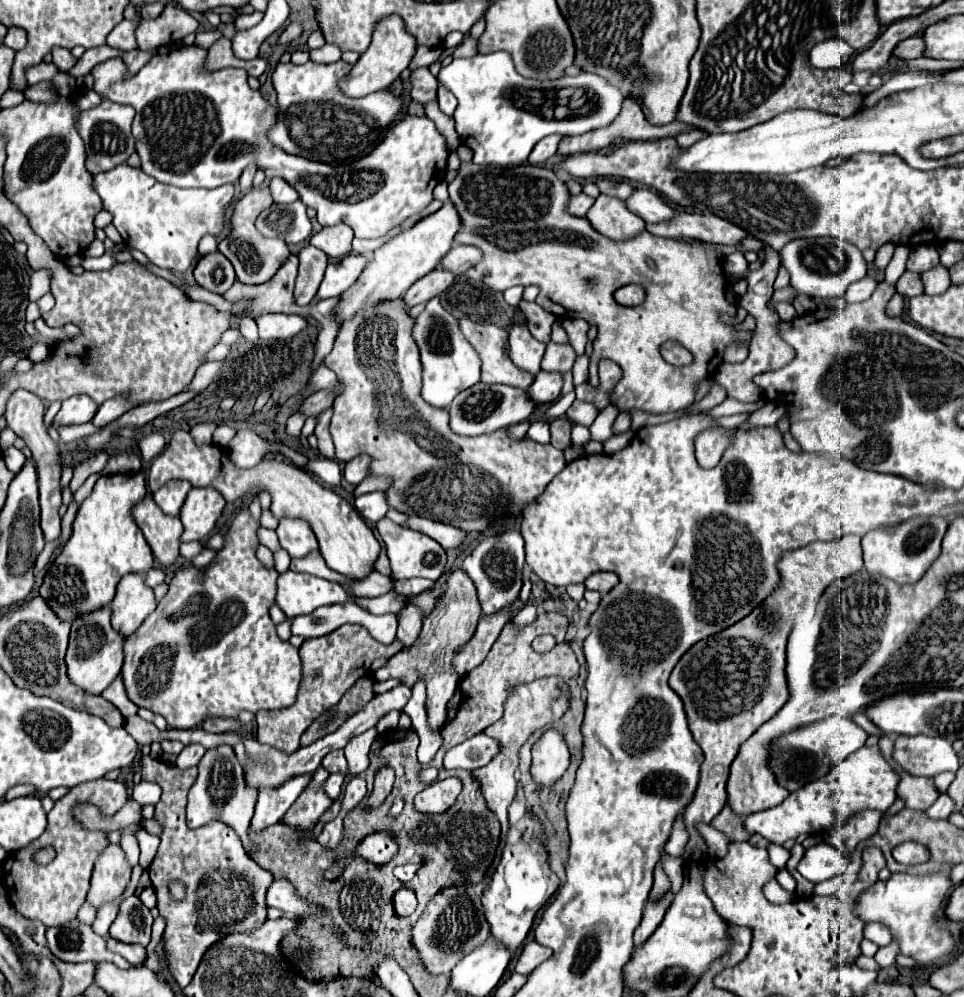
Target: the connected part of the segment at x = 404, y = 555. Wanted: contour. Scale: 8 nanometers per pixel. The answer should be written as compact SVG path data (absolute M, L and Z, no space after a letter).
M381 519L377 523L377 531L381 533L381 539L387 545L387 555L391 559L391 569L393 569L393 579L411 579L411 577L427 577L437 581L447 565L447 553L445 549L433 541L431 537L427 537L425 533L401 527L397 523L393 523L391 519Z

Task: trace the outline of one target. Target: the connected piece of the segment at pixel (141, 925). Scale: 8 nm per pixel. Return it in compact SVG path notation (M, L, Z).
M131 895L121 903L119 915L109 927L109 935L121 943L139 943L147 947L151 941L151 925L153 917L149 909L139 901L137 895Z

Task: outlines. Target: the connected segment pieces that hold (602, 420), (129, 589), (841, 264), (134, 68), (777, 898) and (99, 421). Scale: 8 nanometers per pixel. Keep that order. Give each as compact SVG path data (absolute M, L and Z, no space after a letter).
M607 405L603 411L599 411L597 419L589 427L589 431L591 431L591 439L589 441L601 441L603 443L609 437L613 437L615 433L613 433L611 425L613 425L615 417L617 417L617 407L615 405Z
M125 575L119 585L115 599L111 601L111 625L117 633L127 639L135 633L141 623L153 613L157 601L153 589L145 585L141 575Z
M833 237L789 241L781 249L781 261L785 269L791 273L791 285L795 287L795 291L819 299L843 297L851 283L867 275L867 263L861 251L855 245L851 245L851 241L839 241Z
M135 49L135 51L127 51L121 55L123 61L127 63L129 67L129 75L135 75L151 57L153 57L153 51L141 51L141 49Z
M775 879L767 881L767 885L763 887L763 895L767 897L769 903L775 903L775 905L781 905L781 903L787 903L787 901L793 899L793 893L785 891Z
M113 397L111 401L105 401L99 407L97 415L93 417L93 425L95 427L105 427L105 425L117 421L121 417L121 413L131 411L133 407L137 407L137 405L127 405L127 401L123 401L123 397Z

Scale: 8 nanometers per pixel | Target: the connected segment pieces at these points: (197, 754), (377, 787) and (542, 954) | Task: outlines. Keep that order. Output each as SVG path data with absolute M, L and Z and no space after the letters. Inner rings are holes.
M189 743L189 745L185 745L185 749L177 755L177 767L187 769L187 767L197 765L199 759L203 757L203 751L205 751L205 747L199 745L199 743Z
M379 767L375 771L375 783L373 783L373 793L369 795L367 799L367 805L365 807L379 807L387 795L391 793L391 787L393 787L393 769L391 767Z
M531 941L531 943L527 943L527 945L523 947L523 953L519 955L519 961L517 961L517 965L515 965L515 971L521 973L521 975L529 975L539 963L543 963L543 961L551 957L552 954L553 952L550 948L543 947L543 945Z

